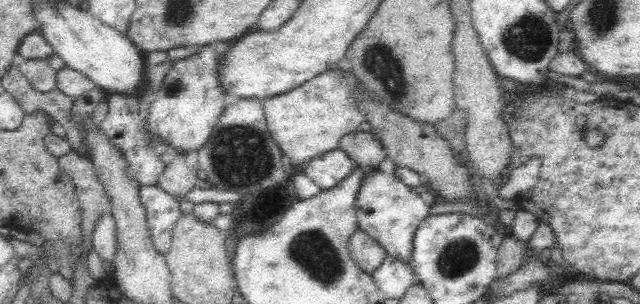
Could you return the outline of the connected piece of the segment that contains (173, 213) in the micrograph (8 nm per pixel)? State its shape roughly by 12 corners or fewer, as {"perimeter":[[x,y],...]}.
{"perimeter":[[155,184],[140,186],[152,243],[166,255],[179,200]]}

